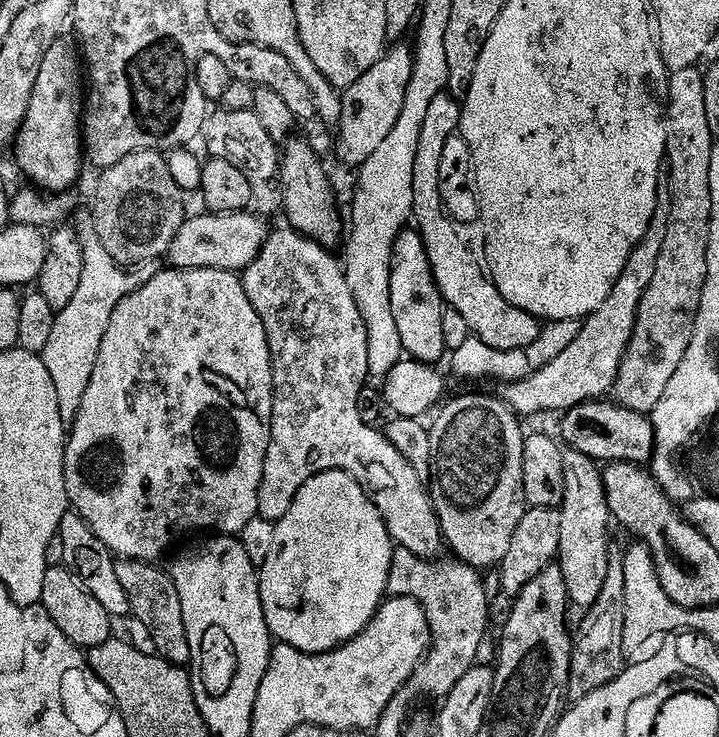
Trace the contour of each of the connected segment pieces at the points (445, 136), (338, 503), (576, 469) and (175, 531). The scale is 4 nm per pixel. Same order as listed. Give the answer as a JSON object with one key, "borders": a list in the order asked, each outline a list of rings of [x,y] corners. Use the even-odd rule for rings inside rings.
{"borders":[[[[447,91],[440,92],[438,98],[430,102],[426,122],[422,122],[422,138],[418,138],[418,156],[414,158],[414,224],[424,240],[432,273],[445,305],[458,310],[458,314],[466,318],[466,326],[470,326],[473,337],[494,350],[525,349],[539,335],[542,324],[537,317],[514,306],[515,300],[510,300],[500,288],[492,271],[491,253],[488,253],[487,219],[479,215],[463,220],[446,215],[439,194],[442,150],[450,137],[457,135],[461,107],[461,101],[455,100]]],[[[322,470],[314,478],[310,478],[298,490],[298,494],[292,499],[290,510],[282,519],[275,521],[276,529],[274,530],[274,547],[270,549],[270,558],[259,565],[258,575],[260,577],[260,597],[264,607],[264,617],[269,632],[279,643],[289,644],[303,652],[318,654],[319,652],[332,652],[335,648],[340,648],[346,642],[350,642],[367,626],[376,613],[380,610],[380,605],[386,599],[388,590],[388,579],[390,578],[390,566],[392,565],[392,554],[394,551],[394,541],[388,533],[388,524],[382,518],[382,514],[376,508],[375,499],[371,495],[364,493],[365,485],[356,480],[347,472],[339,470]]],[[[564,452],[562,462],[563,502],[560,504],[561,533],[558,563],[566,579],[569,601],[581,610],[592,608],[609,573],[611,512],[606,502],[604,477],[597,461],[586,454]]],[[[169,267],[167,271],[158,273],[153,280],[146,281],[141,288],[139,285],[135,290],[129,292],[128,297],[114,310],[114,314],[110,318],[110,326],[106,326],[102,330],[102,346],[98,350],[98,362],[94,366],[94,374],[90,374],[90,386],[86,386],[86,394],[82,394],[82,406],[78,406],[76,419],[71,421],[70,431],[67,433],[64,446],[64,473],[66,474],[69,505],[95,530],[98,539],[113,554],[125,560],[159,561],[159,556],[175,542],[176,536],[182,535],[183,532],[200,532],[203,528],[209,528],[209,533],[212,534],[239,534],[243,532],[251,520],[260,516],[258,498],[260,497],[260,487],[264,481],[264,463],[272,437],[272,355],[266,338],[266,330],[262,326],[262,318],[258,318],[254,306],[250,306],[250,298],[246,298],[243,279],[237,273],[223,272],[217,268],[178,269]]]]}

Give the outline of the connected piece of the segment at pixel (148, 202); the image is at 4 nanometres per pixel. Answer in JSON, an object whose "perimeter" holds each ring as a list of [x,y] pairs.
{"perimeter":[[[163,151],[151,152],[131,152],[126,154],[126,158],[122,158],[122,162],[118,162],[114,166],[103,169],[99,173],[100,181],[96,184],[96,217],[94,223],[98,230],[98,238],[102,238],[102,246],[106,254],[110,254],[110,258],[114,258],[114,262],[121,266],[132,266],[128,264],[144,264],[147,260],[156,260],[167,253],[170,242],[174,242],[174,238],[178,234],[178,230],[184,225],[186,213],[184,213],[184,200],[186,193],[178,186],[178,182],[174,182],[174,177],[170,175],[170,166],[168,165],[165,153]]]}

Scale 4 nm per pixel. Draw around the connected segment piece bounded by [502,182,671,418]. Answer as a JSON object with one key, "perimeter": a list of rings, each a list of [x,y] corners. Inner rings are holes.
{"perimeter":[[[662,182],[657,192],[657,208],[655,218],[652,219],[648,227],[647,234],[630,254],[614,290],[598,306],[598,310],[592,313],[579,325],[578,331],[569,342],[566,350],[558,355],[558,358],[550,362],[549,365],[533,371],[531,375],[522,380],[513,380],[503,385],[502,399],[505,404],[510,405],[512,411],[521,417],[536,416],[539,412],[557,412],[563,414],[568,409],[583,404],[585,402],[596,402],[613,391],[616,383],[616,371],[620,369],[620,359],[624,357],[624,351],[628,349],[628,340],[632,337],[632,328],[636,324],[636,311],[644,297],[644,291],[650,286],[650,278],[654,278],[654,266],[658,266],[658,255],[661,254],[662,242],[666,238],[666,226],[668,225],[668,211],[671,201],[671,189],[667,183]]]}

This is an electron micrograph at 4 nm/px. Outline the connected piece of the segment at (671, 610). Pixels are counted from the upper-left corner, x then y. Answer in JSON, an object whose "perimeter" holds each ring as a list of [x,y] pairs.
{"perimeter":[[[634,542],[633,545],[627,550],[626,554],[623,553],[623,574],[624,574],[624,589],[626,590],[626,622],[623,624],[623,632],[622,632],[622,650],[623,654],[626,658],[631,658],[633,663],[637,662],[642,656],[640,656],[640,652],[646,652],[648,656],[652,656],[652,652],[656,652],[658,648],[660,648],[660,644],[662,644],[662,640],[664,640],[664,636],[672,635],[674,636],[676,633],[679,633],[682,629],[685,631],[694,630],[695,622],[691,619],[685,619],[685,610],[686,608],[678,606],[677,603],[673,602],[668,594],[666,594],[666,590],[662,588],[661,579],[658,578],[657,566],[656,562],[653,560],[653,554],[651,548],[648,547],[647,544],[643,542]]]}

